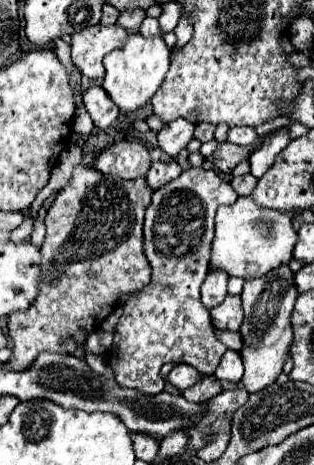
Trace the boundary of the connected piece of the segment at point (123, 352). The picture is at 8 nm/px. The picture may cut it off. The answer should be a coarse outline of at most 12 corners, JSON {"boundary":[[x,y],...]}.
{"boundary":[[189,167],[153,193],[151,283],[107,351],[121,387],[161,393],[165,363],[213,375],[227,347],[199,287],[213,219],[237,201]]}

